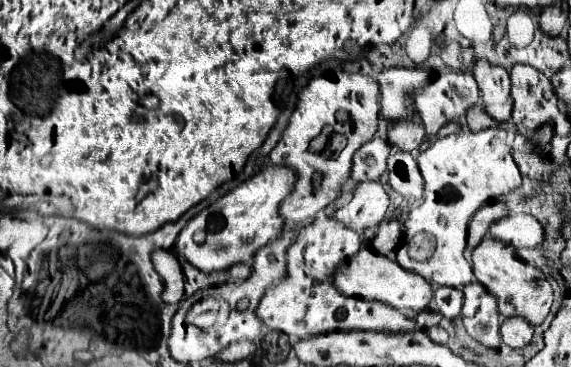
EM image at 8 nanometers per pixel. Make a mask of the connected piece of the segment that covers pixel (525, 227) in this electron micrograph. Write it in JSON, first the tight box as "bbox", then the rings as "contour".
{"bbox":[491,215,545,249],"contour":[[[507,215],[491,227],[491,235],[513,247],[539,249],[545,243],[545,229],[533,215]]]}

